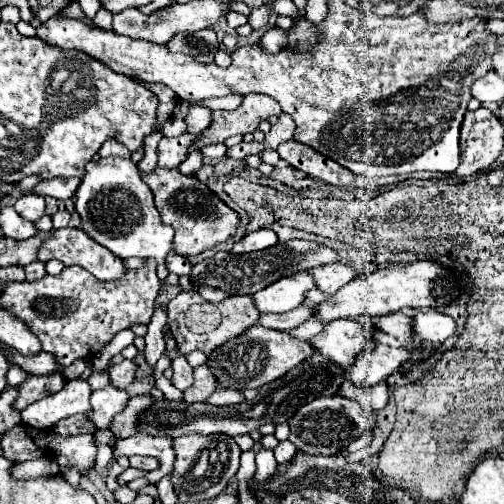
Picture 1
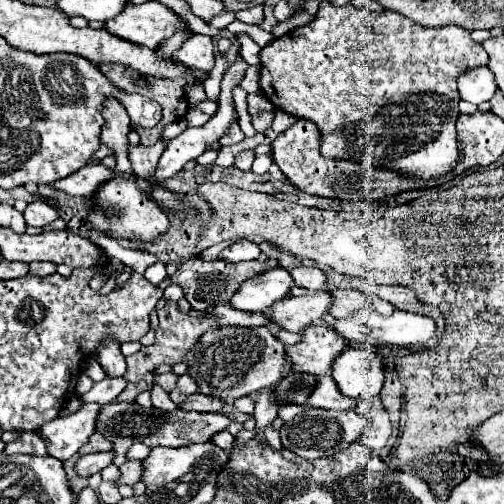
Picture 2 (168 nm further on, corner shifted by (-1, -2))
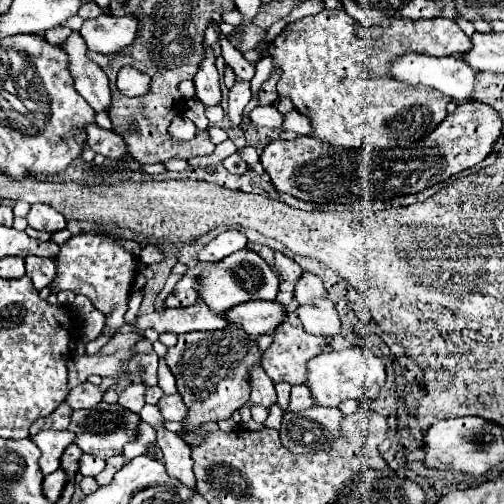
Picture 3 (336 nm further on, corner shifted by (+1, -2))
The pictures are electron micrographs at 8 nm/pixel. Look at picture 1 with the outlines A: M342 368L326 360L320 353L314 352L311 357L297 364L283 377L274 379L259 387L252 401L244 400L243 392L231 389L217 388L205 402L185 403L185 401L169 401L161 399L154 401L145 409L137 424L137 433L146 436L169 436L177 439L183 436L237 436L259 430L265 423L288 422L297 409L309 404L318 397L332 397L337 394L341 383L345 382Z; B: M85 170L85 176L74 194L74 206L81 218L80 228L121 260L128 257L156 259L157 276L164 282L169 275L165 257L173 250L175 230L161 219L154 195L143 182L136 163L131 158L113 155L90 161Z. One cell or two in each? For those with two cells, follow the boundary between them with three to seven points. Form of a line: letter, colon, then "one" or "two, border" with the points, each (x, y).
A: two, border (244, 400), (235, 404), (220, 406), (204, 402)
B: one

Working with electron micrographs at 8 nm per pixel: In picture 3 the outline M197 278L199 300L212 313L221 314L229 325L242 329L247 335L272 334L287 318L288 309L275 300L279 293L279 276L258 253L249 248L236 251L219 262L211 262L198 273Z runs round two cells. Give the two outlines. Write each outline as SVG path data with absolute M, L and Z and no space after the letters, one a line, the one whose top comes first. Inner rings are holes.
M251 249L236 251L219 262L211 262L198 273L199 286L197 295L199 300L209 307L212 313L221 314L240 303L259 301L274 301L279 293L280 282L275 270Z
M252 300L228 309L227 312L221 313L221 316L226 318L229 325L255 337L272 334L272 331L286 320L287 310L276 300Z

